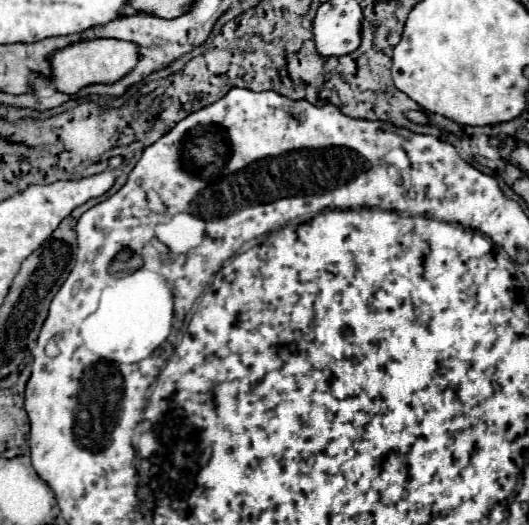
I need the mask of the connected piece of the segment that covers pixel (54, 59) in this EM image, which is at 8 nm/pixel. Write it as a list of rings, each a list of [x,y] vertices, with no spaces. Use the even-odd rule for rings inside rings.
[[[91,40],[91,42],[79,42],[69,48],[63,48],[61,52],[55,52],[51,56],[51,84],[65,94],[77,94],[85,86],[93,84],[115,84],[121,78],[125,78],[139,62],[139,46],[133,42],[123,40]]]

